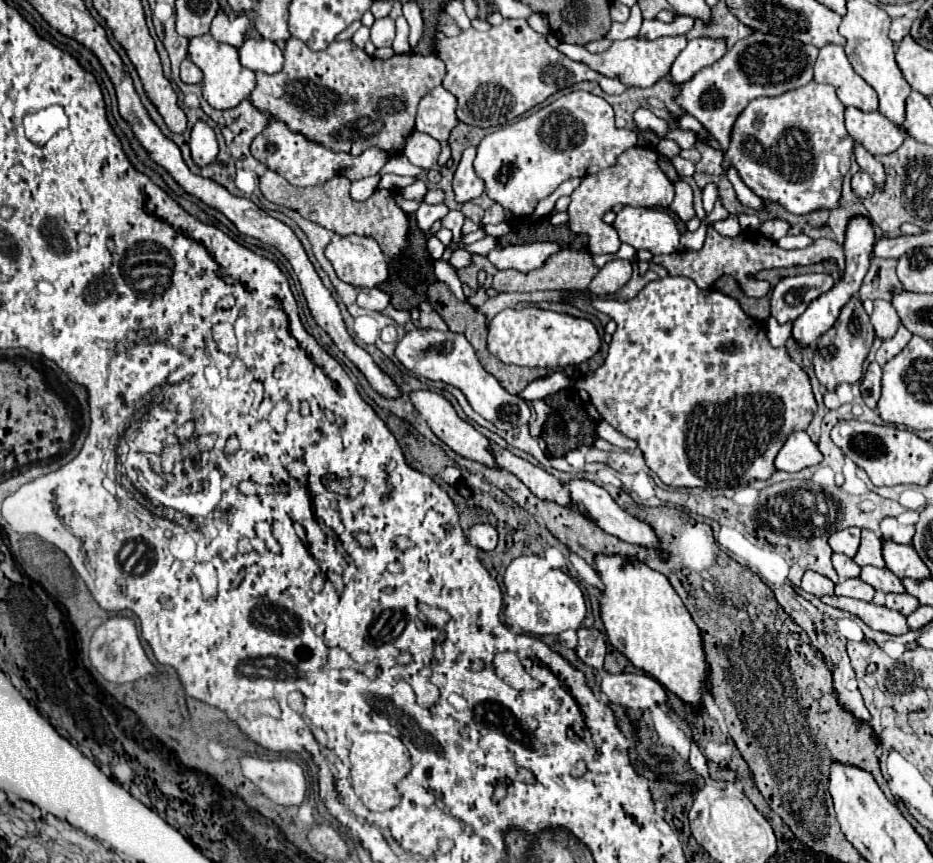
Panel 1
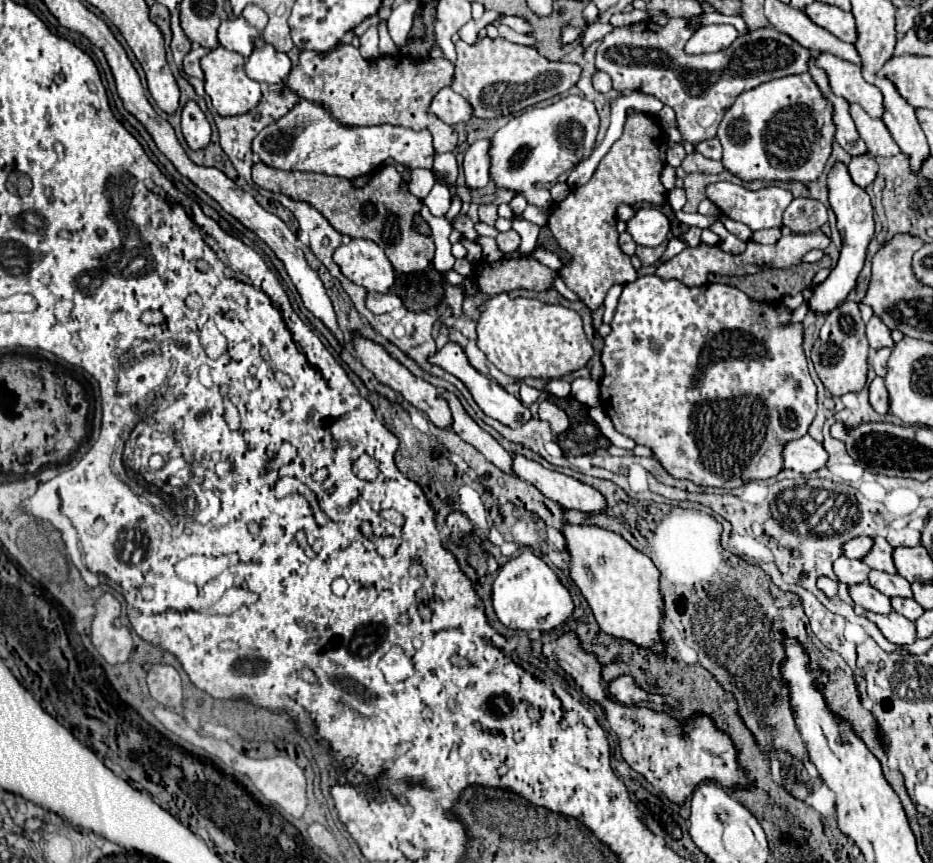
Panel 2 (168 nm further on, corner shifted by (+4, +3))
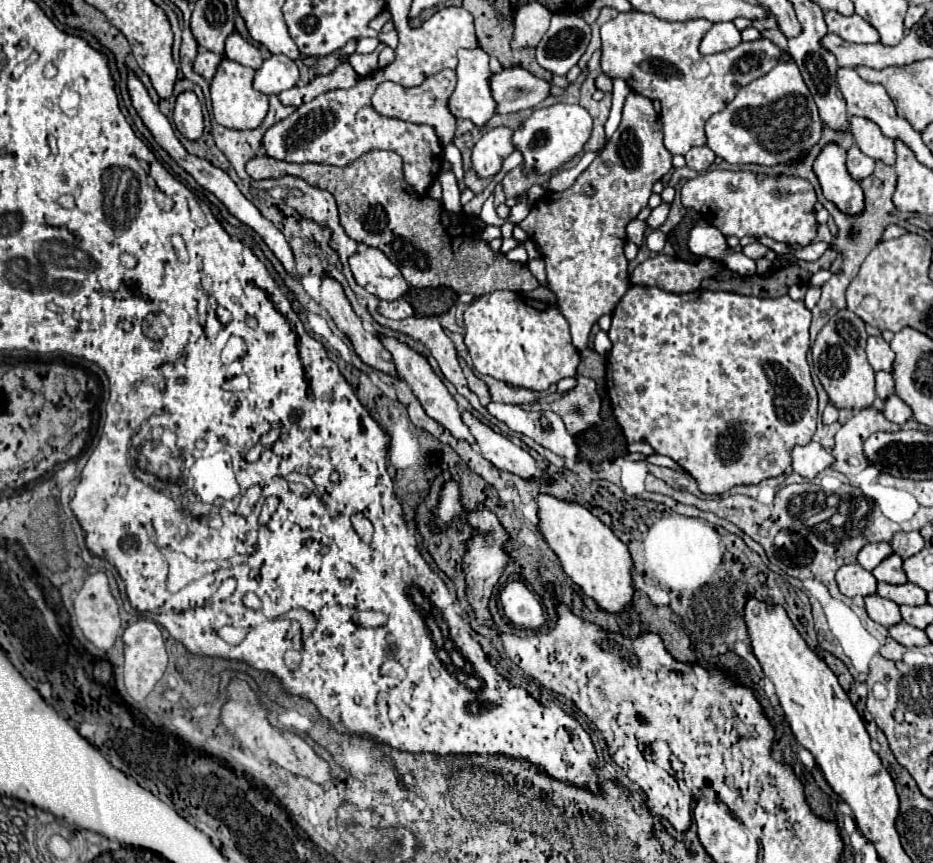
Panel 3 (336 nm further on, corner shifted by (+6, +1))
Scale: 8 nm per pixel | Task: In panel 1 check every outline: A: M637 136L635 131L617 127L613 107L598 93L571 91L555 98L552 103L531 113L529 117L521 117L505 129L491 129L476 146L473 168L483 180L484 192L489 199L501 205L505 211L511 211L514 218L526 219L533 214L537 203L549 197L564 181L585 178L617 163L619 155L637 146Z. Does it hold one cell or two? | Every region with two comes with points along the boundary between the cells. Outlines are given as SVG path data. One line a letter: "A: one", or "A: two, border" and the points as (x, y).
A: one

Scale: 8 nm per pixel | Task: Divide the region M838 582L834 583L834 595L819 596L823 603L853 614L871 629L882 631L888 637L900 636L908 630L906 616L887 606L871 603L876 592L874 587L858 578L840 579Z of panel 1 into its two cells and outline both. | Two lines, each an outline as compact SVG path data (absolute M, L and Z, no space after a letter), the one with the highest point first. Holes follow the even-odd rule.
M858 578L840 579L838 582L834 583L834 594L837 596L871 602L876 592L874 587L869 586Z
M835 594L819 596L819 599L831 607L853 614L856 618L862 619L871 629L882 631L888 634L888 637L900 636L908 630L906 616L899 611L888 609L887 606L882 607Z

